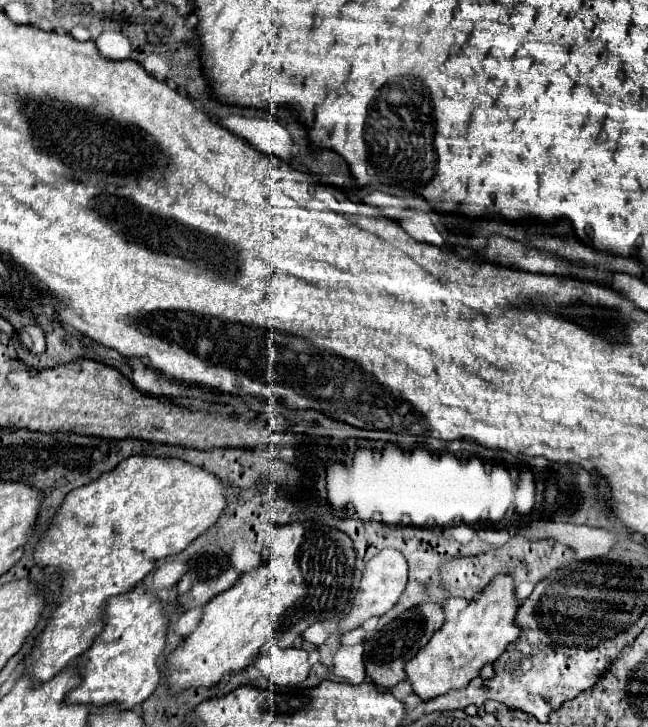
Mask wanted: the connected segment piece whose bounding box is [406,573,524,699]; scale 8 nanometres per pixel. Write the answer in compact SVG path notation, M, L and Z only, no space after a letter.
M510 573L496 575L478 599L468 603L456 621L444 623L442 629L432 635L428 645L424 645L418 655L406 663L406 675L414 687L414 693L422 699L432 699L468 685L468 681L472 681L484 665L494 663L524 631L516 621L518 607L514 577Z

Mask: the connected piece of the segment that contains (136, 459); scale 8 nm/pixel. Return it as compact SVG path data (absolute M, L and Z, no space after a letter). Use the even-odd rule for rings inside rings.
M132 455L120 461L116 469L102 473L96 481L68 493L60 511L52 519L50 529L36 547L34 557L38 565L52 565L60 569L60 575L64 575L58 607L54 609L44 633L36 639L26 661L26 669L36 677L36 681L52 679L68 663L76 661L76 657L88 651L106 623L104 609L110 597L134 589L156 567L158 559L184 551L190 541L214 527L226 509L228 489L230 485L222 483L222 479L216 479L216 475L182 459Z

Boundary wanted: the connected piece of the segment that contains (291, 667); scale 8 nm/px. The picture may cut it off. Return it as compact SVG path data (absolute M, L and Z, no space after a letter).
M272 647L268 653L256 659L254 667L273 684L296 686L308 677L310 659L306 649Z

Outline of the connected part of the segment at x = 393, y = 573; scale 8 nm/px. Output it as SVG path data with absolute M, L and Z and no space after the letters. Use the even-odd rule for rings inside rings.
M396 549L380 551L364 567L364 577L360 581L360 587L358 587L356 595L354 595L354 605L352 605L350 613L346 615L346 619L342 619L340 629L342 631L350 631L354 627L360 627L366 619L380 617L386 611L390 611L396 605L396 601L400 599L400 595L402 595L402 591L406 587L406 581L408 581L408 563L406 563L406 557L400 551L396 551Z

